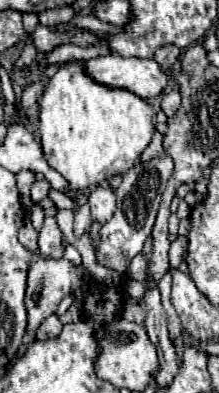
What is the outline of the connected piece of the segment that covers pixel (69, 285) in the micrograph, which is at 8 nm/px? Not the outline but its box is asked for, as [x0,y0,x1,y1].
[22,259,86,349]

